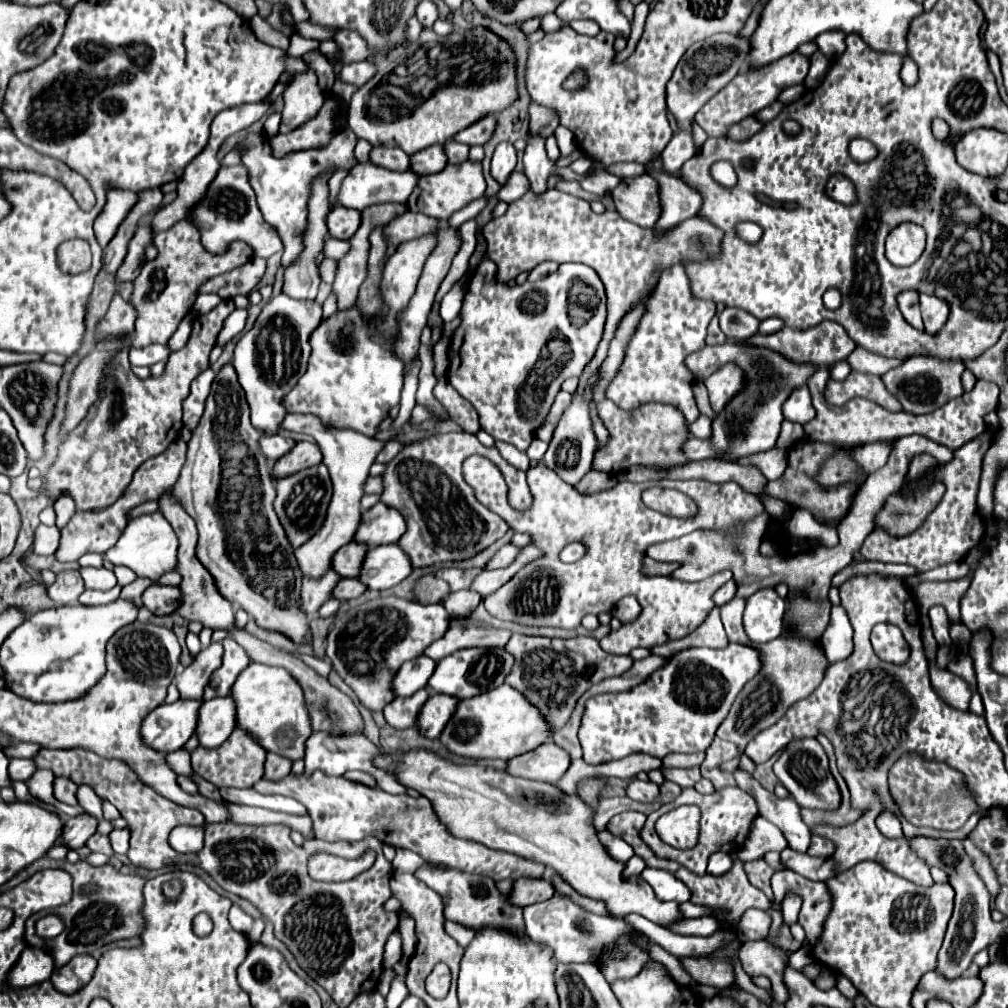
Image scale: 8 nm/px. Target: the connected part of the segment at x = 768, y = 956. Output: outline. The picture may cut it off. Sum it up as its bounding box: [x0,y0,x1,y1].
[738,940,792,1004]

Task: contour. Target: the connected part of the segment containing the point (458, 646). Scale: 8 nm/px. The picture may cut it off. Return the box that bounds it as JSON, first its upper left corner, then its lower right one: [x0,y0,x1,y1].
[424,624,512,662]

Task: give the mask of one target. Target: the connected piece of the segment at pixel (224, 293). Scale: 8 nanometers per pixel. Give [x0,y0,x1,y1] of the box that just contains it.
[198,258,266,300]

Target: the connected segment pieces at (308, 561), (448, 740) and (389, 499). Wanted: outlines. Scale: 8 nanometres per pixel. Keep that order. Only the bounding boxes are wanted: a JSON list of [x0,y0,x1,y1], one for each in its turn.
[[280,414,384,578],[440,684,550,760],[380,432,524,566]]

